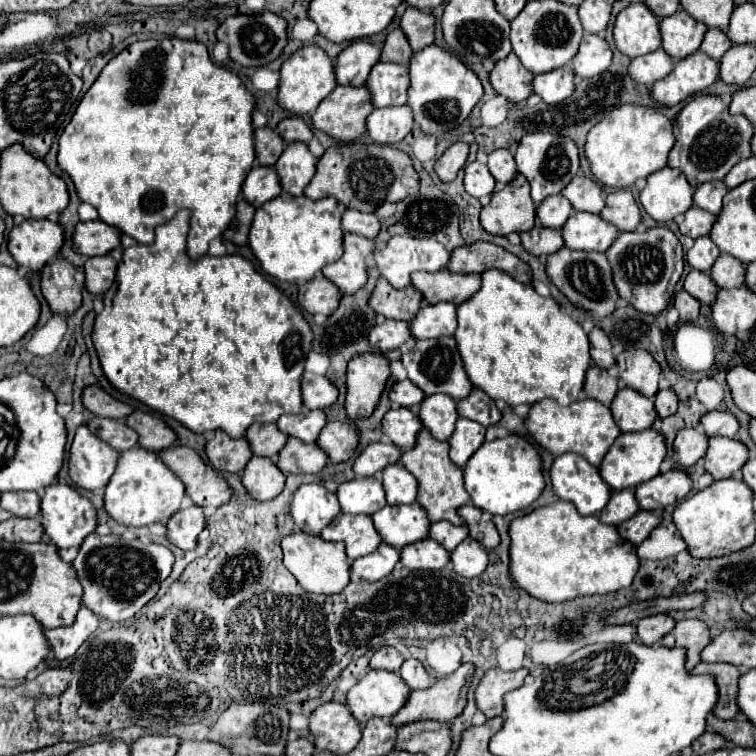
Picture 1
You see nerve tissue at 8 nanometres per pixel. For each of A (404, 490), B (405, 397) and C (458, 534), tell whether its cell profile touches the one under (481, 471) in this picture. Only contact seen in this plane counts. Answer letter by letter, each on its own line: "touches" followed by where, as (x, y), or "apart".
A: apart
B: apart
C: apart

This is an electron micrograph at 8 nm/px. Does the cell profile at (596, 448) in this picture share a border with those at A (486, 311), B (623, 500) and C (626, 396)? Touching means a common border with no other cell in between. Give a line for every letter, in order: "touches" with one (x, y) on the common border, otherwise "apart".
A: touches (557, 402)
B: apart
C: touches (614, 419)

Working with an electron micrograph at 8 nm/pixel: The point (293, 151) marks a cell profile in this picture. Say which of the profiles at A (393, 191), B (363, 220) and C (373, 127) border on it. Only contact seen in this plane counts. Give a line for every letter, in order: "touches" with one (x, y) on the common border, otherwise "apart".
A: touches (311, 178)
B: apart
C: apart

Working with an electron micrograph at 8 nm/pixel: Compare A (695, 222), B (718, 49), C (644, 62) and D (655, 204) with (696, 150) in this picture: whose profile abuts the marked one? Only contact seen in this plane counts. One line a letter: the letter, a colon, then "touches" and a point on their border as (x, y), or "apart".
A: apart
B: apart
C: apart
D: touches (681, 173)

